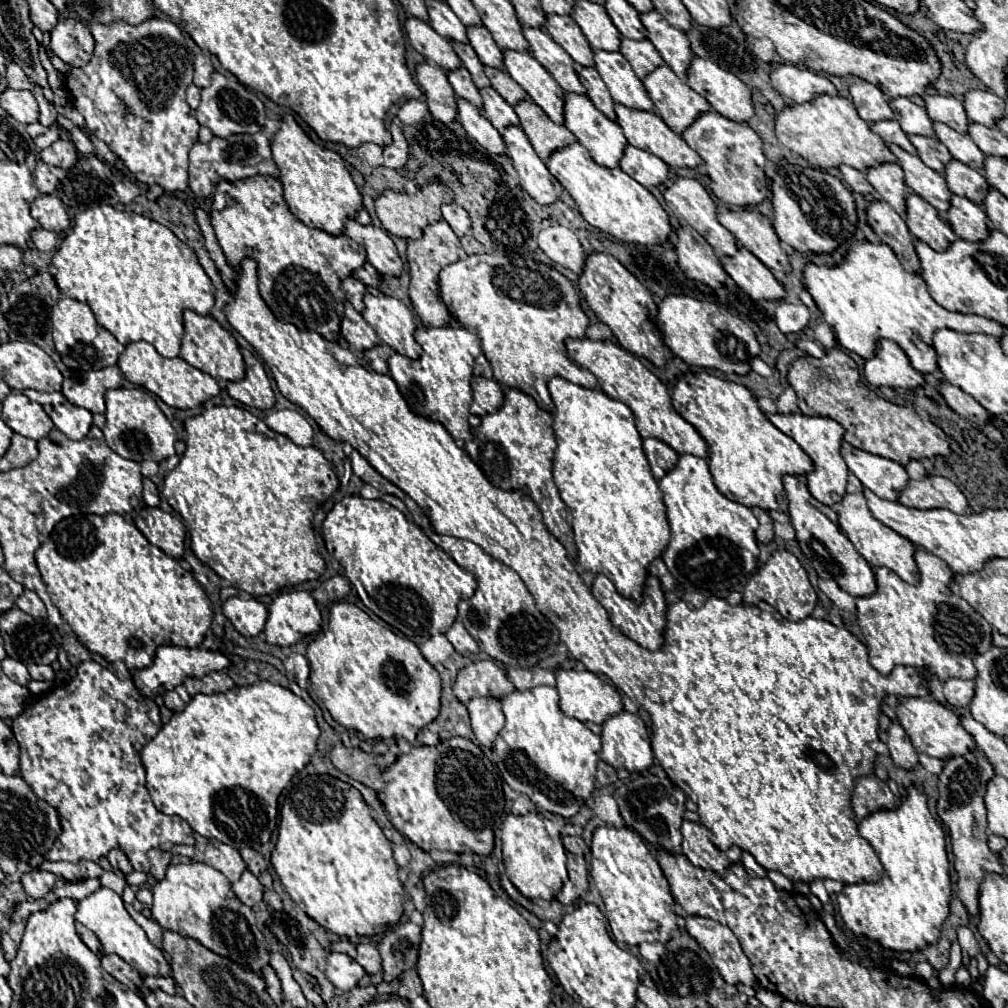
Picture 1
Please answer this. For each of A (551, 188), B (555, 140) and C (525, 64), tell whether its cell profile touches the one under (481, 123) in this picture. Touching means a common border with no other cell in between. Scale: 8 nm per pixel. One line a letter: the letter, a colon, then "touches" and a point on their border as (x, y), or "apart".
A: touches (504, 143)
B: apart
C: apart

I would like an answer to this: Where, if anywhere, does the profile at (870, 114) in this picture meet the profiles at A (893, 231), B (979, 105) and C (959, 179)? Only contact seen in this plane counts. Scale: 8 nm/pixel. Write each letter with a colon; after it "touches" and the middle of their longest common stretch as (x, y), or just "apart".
A: apart
B: apart
C: apart

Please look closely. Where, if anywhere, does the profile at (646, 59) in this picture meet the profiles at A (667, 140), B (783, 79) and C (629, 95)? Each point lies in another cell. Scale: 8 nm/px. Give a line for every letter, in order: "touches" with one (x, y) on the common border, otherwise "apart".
A: apart
B: apart
C: touches (630, 65)

